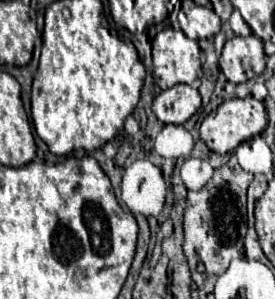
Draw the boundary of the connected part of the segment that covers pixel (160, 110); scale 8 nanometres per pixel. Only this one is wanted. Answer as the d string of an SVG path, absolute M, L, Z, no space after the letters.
M184 83L162 91L152 103L154 115L163 124L182 125L198 109L200 109L200 93Z

